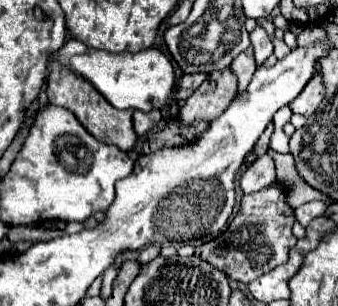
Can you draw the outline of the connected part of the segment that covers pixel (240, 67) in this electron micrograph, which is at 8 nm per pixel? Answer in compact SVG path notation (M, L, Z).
M252 46L248 50L244 50L242 54L238 54L238 58L234 58L234 62L230 64L230 70L236 74L238 78L238 94L250 84L254 72L256 72L256 60L254 60L254 50Z

